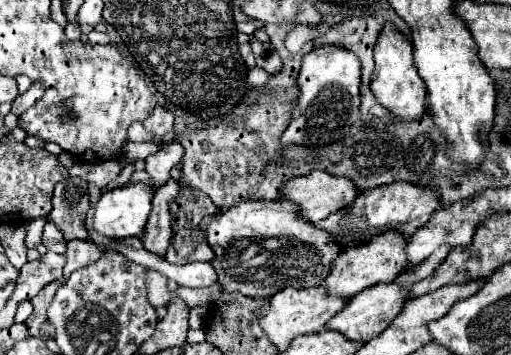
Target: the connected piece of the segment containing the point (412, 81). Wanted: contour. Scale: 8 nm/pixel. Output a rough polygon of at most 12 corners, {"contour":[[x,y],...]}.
{"contour":[[393,26],[375,44],[371,90],[401,122],[427,110],[413,44]]}

